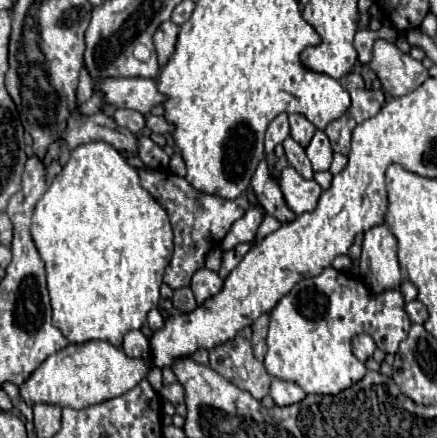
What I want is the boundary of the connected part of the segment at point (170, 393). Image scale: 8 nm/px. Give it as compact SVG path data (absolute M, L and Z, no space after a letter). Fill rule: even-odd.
M179 382L164 385L163 388L161 388L161 392L159 392L159 396L161 396L163 400L171 402L173 406L177 406L177 404L181 404L181 402L185 400L185 388L183 388Z

